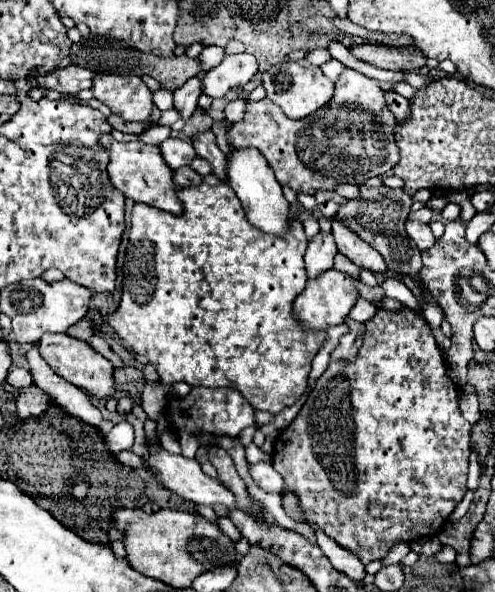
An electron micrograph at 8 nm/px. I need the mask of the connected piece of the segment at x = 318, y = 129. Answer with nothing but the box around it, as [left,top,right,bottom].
[226,68,398,194]

